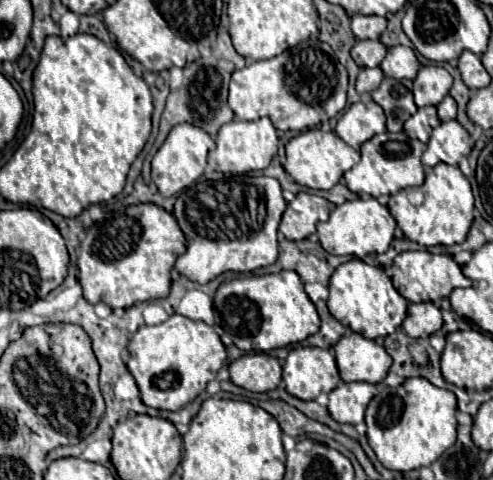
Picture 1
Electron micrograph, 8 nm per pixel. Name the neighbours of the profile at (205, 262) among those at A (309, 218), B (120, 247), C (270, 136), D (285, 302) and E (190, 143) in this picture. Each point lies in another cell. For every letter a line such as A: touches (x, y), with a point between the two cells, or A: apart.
A: touches (280, 220)
B: touches (185, 238)
C: touches (234, 175)
D: touches (249, 273)
E: touches (189, 186)

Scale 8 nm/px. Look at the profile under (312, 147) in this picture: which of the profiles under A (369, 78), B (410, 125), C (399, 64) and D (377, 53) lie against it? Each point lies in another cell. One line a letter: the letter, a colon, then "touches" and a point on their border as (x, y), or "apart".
A: apart
B: apart
C: apart
D: apart

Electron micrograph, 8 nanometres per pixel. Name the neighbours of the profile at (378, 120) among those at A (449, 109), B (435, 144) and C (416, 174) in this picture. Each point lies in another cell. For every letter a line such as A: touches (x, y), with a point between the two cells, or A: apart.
A: apart
B: apart
C: touches (370, 138)

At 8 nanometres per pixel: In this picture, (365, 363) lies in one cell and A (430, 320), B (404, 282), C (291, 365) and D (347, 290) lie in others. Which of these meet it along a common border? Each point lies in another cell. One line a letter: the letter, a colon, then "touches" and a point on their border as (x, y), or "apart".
A: apart
B: apart
C: touches (336, 365)
D: touches (361, 334)

